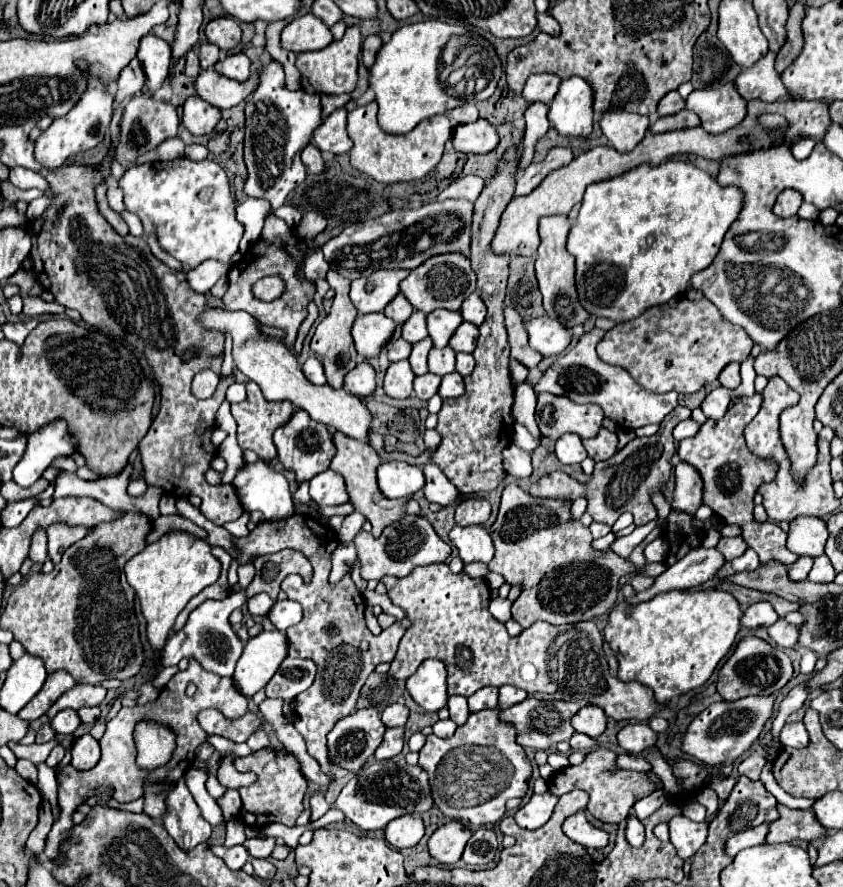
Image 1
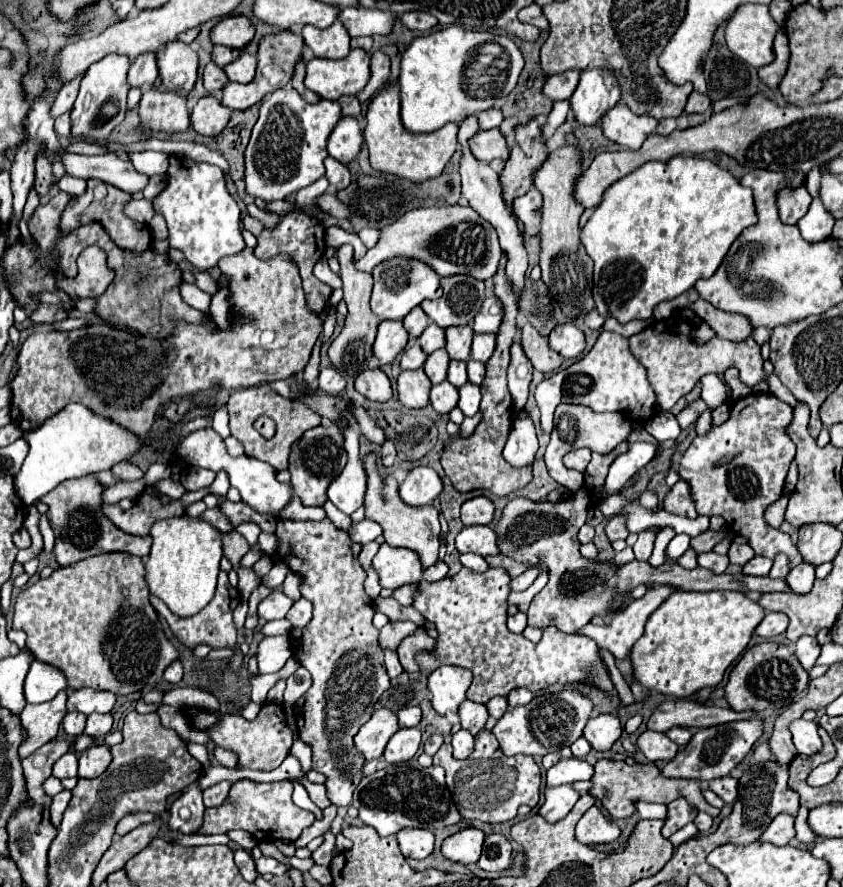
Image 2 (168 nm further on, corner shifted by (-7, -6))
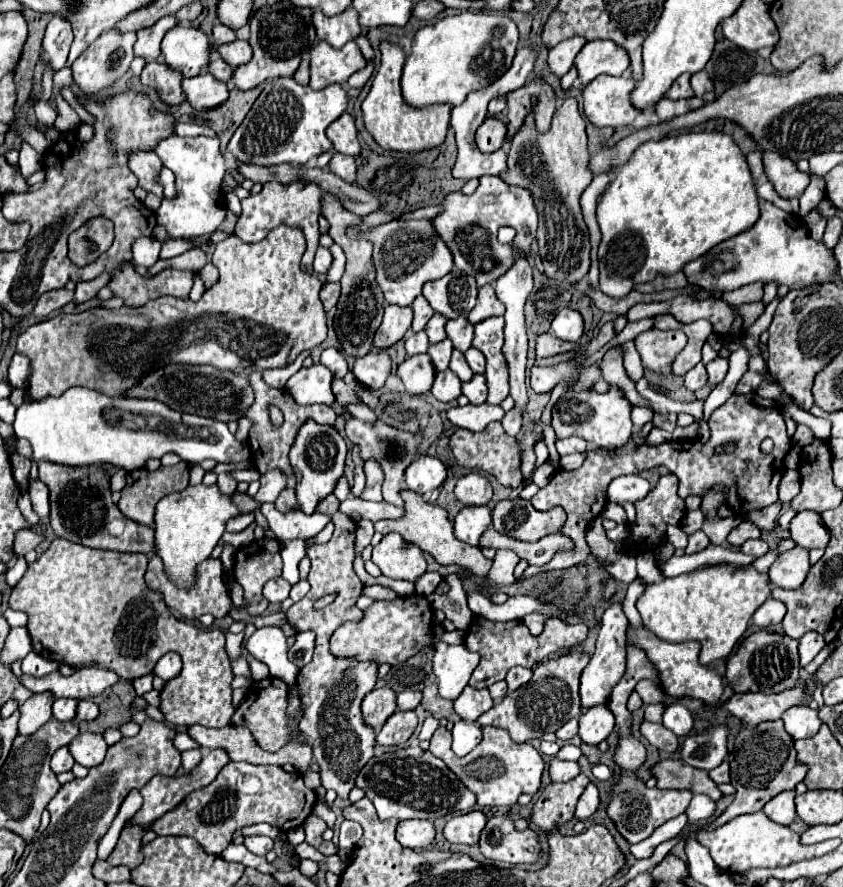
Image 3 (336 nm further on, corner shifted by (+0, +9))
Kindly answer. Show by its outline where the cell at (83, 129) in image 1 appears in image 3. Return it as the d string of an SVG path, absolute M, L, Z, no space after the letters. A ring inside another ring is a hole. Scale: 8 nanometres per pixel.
M108 30L108 32L102 32L102 36L98 36L86 52L80 54L80 58L72 64L72 74L74 74L74 82L78 84L84 98L98 96L102 90L106 90L108 86L118 82L128 72L128 66L134 58L132 56L134 42L136 42L136 32L120 34L116 30Z

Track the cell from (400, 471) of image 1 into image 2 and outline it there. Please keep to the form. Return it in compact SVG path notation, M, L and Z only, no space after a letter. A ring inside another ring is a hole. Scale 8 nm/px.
M415 467L399 487L399 495L409 505L429 505L443 491L441 477L431 467Z

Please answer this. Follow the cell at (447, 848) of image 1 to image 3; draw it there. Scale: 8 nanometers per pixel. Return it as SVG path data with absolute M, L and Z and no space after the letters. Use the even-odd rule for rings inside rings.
M472 810L468 814L448 820L444 826L444 838L450 844L476 844L484 826L486 826L484 812Z

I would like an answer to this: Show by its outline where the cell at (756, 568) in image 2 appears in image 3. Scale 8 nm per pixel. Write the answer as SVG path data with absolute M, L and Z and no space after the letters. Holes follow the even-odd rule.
M748 540L748 542L744 542L744 544L740 546L740 552L760 558L760 556L764 556L764 554L768 552L768 544L766 544L764 540Z

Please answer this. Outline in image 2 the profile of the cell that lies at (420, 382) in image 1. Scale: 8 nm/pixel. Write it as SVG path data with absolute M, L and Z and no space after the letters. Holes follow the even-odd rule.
M449 381L431 387L431 405L437 413L449 413L451 409L457 407L457 401L459 401L459 391Z

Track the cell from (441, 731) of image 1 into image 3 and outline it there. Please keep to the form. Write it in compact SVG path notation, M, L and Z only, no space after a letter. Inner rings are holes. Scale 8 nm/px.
M456 722L452 728L452 750L458 756L466 756L482 740L478 722Z

